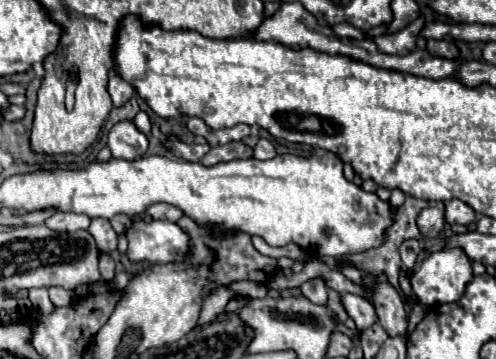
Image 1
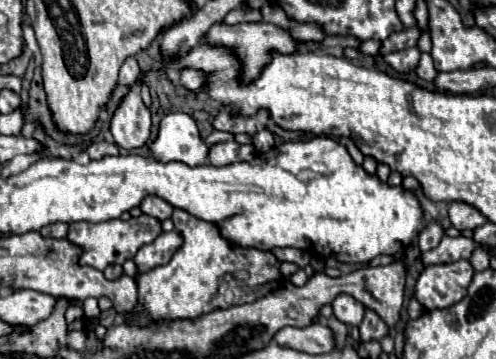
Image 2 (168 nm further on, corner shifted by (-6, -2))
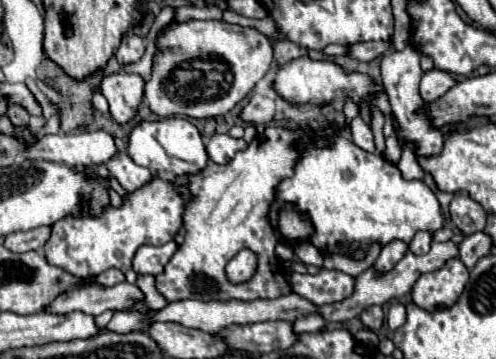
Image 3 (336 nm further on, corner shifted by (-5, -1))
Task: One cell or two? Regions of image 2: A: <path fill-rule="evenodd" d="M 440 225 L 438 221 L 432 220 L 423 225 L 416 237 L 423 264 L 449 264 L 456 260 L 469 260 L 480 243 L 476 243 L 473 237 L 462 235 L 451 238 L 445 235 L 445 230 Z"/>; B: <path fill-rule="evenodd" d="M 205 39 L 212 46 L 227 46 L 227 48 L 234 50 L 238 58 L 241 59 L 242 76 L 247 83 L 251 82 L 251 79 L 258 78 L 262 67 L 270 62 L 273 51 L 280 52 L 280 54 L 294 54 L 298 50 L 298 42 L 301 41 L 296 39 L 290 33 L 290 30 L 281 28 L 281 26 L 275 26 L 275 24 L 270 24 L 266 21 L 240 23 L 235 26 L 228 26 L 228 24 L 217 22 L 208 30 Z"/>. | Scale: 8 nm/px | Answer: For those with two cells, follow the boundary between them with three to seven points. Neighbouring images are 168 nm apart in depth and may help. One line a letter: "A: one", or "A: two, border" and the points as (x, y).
A: two, border (444, 234), (434, 247), (421, 252)
B: one

